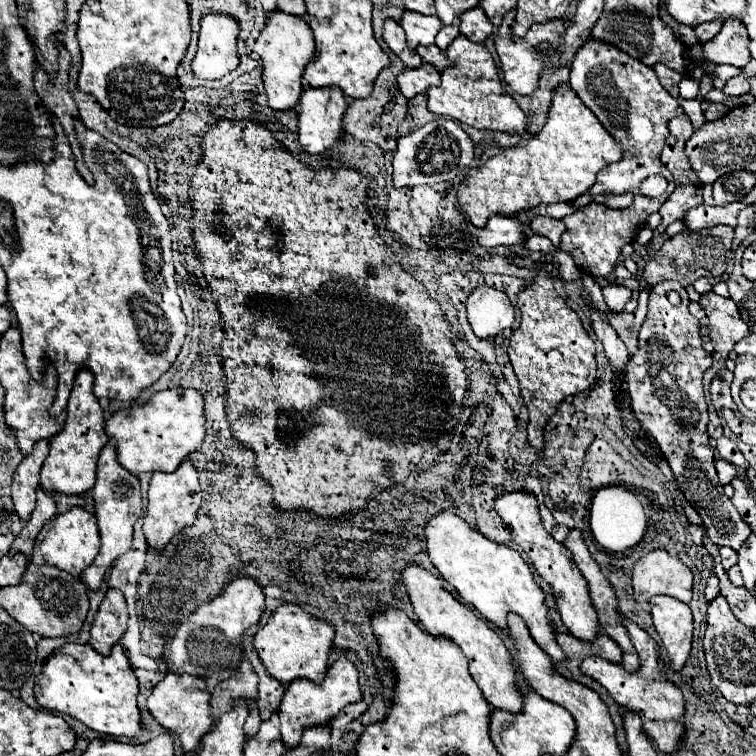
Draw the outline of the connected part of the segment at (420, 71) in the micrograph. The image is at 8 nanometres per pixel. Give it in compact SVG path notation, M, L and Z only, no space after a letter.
M421 64L419 68L405 68L397 76L399 90L403 92L403 96L413 98L413 96L425 92L429 86L437 86L439 80L441 80L439 74L441 72L431 64Z

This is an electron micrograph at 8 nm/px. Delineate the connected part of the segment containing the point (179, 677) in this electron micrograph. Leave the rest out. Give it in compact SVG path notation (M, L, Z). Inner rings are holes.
M167 672L167 676L153 688L151 696L147 698L147 708L151 716L181 744L183 752L195 750L203 734L213 726L209 716L209 692L205 690L205 682L197 676Z

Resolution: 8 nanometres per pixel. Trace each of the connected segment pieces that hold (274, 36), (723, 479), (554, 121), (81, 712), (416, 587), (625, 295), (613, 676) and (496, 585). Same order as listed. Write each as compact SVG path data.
M283 10L269 12L267 24L261 30L259 38L255 40L255 52L259 54L263 62L263 84L265 84L265 94L267 102L275 110L289 110L297 106L299 94L303 90L303 80L301 72L305 70L305 64L315 54L315 42L313 42L313 32L309 24L299 16L293 16Z
M717 460L715 462L715 468L717 468L717 474L719 474L719 482L721 484L729 484L735 478L735 466L731 462Z
M561 84L553 92L547 122L539 134L525 146L487 148L479 166L465 174L457 192L459 210L473 226L483 228L493 214L513 216L543 202L569 202L585 194L595 184L597 172L603 166L621 160L621 156L621 146L605 132L597 116L567 84Z
M115 644L109 656L103 656L93 648L85 646L85 660L77 660L65 652L55 652L47 658L39 678L41 680L35 684L35 698L43 708L69 714L91 730L107 736L139 736L139 686L131 664L127 666L127 656L121 644Z
M409 564L407 568L401 570L403 584L407 588L409 600L415 608L415 614L419 622L425 626L429 634L435 636L449 636L465 654L469 660L469 674L475 680L475 684L481 688L483 696L493 708L509 710L509 712L519 712L521 710L521 692L515 686L515 666L511 662L511 654L505 648L501 636L487 626L483 618L479 618L471 608L455 600L439 582L437 576L433 576L429 570Z
M605 286L603 288L603 298L605 298L607 308L613 314L621 314L623 306L631 300L631 290L623 288L623 286Z
M619 616L619 622L627 628L629 638L633 640L633 646L635 646L637 654L641 656L639 670L637 672L627 672L621 664L609 662L605 658L589 656L581 664L581 672L585 672L587 676L591 676L599 684L603 684L607 688L607 692L615 698L615 702L619 702L621 706L637 712L641 722L643 722L643 730L653 740L653 744L661 752L671 754L679 746L679 740L683 738L683 712L685 712L683 710L683 694L659 670L659 656L657 656L655 640L633 620L627 620L625 616Z
M437 512L423 528L425 544L433 566L439 574L459 592L459 596L471 604L483 618L491 620L499 628L507 630L505 616L507 612L515 612L527 624L537 646L553 660L559 662L565 658L563 650L555 642L555 628L551 624L545 594L535 584L531 568L521 558L521 554L505 544L493 542L483 536L479 530L473 530L463 518L451 512Z

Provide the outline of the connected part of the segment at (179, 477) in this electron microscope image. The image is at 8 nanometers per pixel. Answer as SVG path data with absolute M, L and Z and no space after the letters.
M185 458L179 468L171 474L167 472L153 472L153 478L149 482L149 492L147 492L147 516L143 524L143 532L147 542L153 548L163 548L173 534L177 534L181 528L193 524L195 514L201 504L201 486L199 486L199 472L197 468Z

